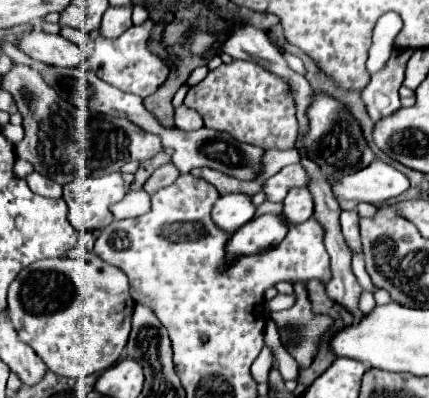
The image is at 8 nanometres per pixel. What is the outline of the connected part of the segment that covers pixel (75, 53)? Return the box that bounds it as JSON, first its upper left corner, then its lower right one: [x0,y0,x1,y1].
[16,30,84,68]

